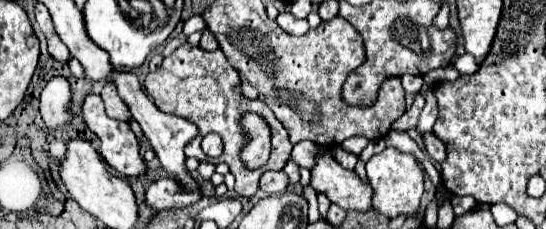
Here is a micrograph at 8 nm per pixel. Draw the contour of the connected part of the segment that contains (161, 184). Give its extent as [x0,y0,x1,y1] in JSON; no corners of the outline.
[145,177,202,211]

